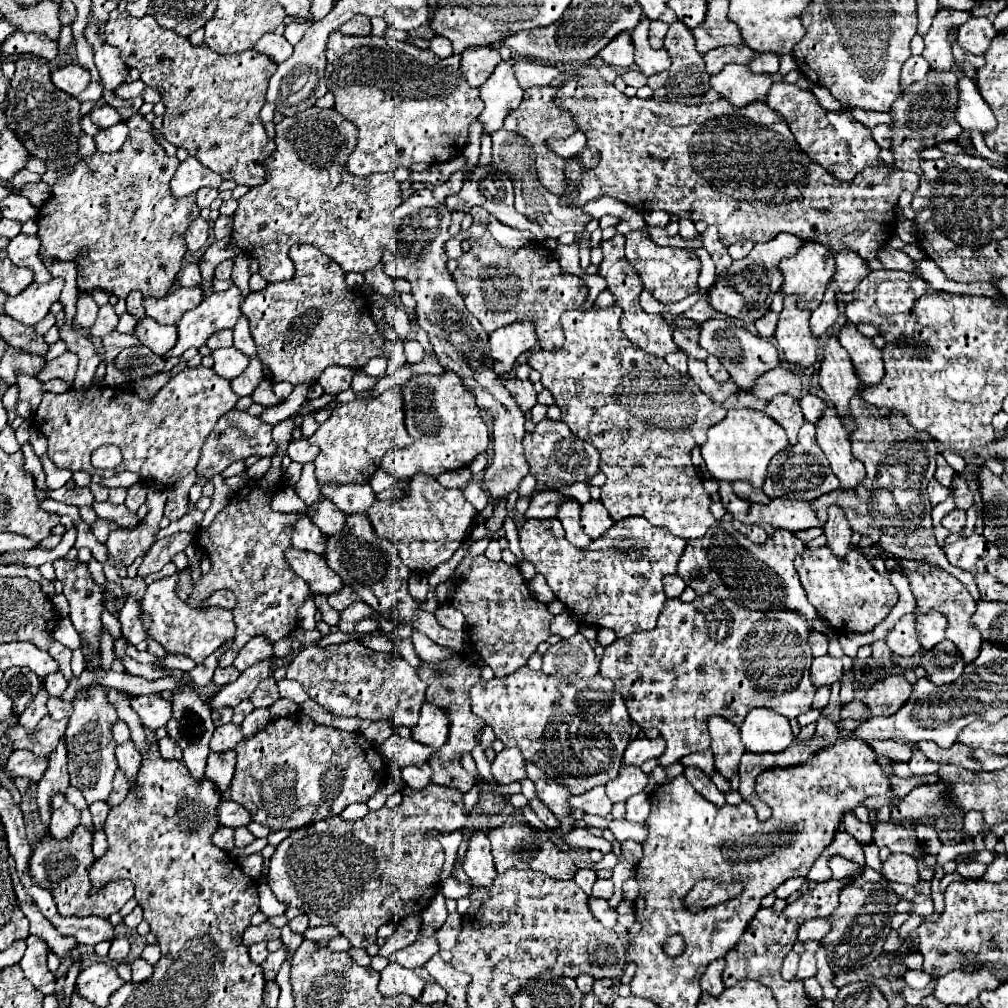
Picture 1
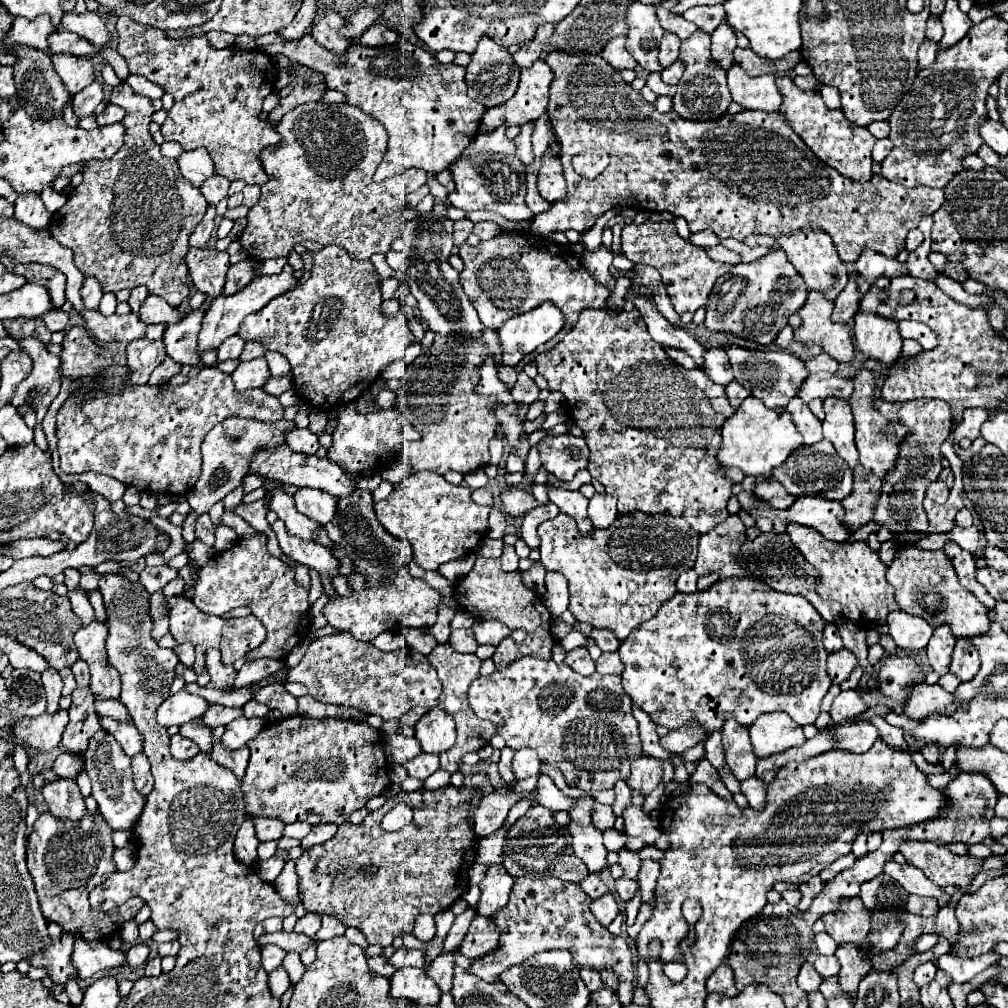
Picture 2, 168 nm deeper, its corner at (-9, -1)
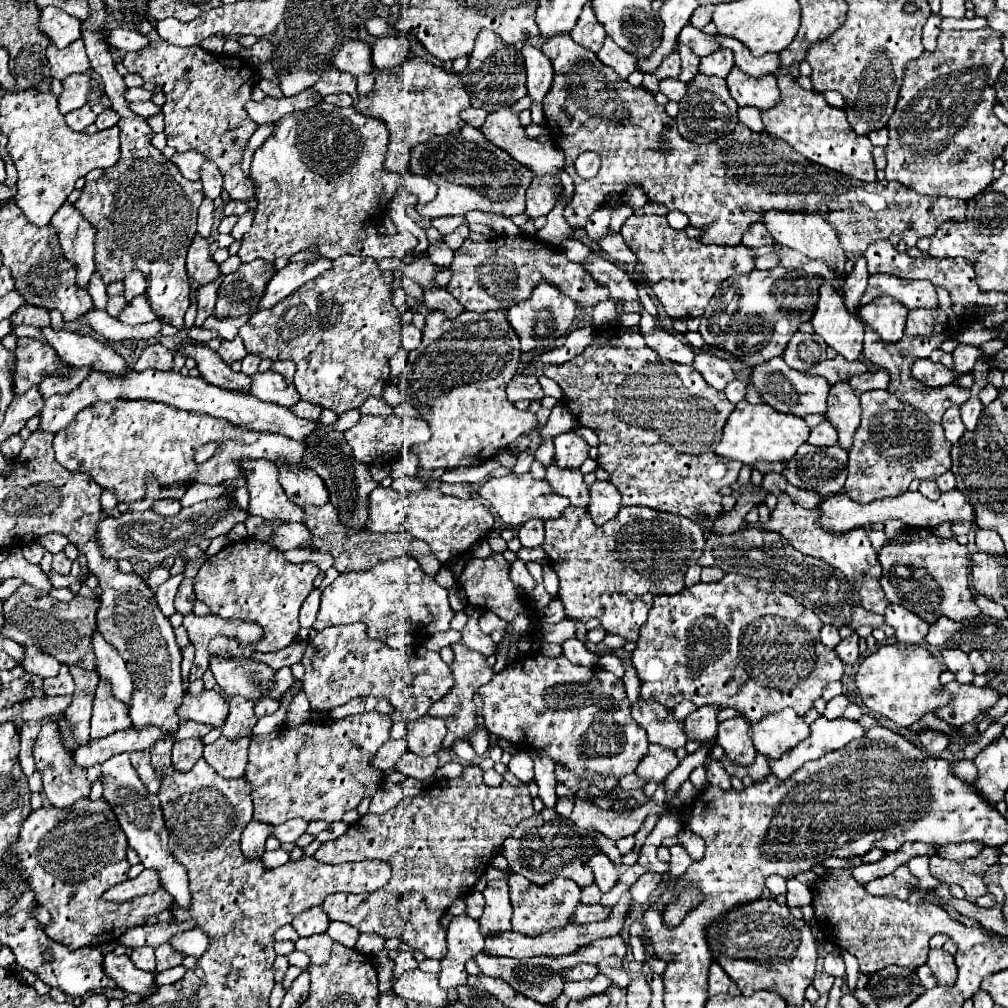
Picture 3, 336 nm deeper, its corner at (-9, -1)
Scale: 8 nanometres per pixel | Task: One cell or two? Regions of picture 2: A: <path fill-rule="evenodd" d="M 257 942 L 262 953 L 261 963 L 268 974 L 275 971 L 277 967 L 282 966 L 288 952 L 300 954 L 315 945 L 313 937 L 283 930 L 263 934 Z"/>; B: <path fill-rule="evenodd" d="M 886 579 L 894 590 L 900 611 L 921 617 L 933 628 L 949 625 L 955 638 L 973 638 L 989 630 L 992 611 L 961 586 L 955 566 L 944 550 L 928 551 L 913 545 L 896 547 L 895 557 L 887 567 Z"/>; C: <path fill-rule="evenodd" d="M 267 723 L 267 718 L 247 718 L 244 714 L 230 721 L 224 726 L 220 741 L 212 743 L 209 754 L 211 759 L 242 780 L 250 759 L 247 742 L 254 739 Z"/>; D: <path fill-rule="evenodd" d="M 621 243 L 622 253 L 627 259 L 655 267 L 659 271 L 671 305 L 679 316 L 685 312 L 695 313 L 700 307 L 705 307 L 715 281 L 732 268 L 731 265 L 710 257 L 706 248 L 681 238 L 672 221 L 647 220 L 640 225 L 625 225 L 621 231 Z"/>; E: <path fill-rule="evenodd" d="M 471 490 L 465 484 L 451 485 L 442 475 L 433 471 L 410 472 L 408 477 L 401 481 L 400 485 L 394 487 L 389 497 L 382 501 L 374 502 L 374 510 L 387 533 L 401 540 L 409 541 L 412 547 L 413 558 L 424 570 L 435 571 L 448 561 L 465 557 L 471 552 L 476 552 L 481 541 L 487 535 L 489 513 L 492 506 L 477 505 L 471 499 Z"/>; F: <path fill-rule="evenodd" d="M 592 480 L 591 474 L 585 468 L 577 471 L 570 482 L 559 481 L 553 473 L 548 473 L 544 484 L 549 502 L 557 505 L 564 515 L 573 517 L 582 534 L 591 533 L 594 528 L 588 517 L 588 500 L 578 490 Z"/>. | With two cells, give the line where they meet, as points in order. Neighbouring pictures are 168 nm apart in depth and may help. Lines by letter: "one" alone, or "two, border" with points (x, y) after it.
A: two, border (260, 946), (272, 943), (280, 946), (287, 952)
B: one
C: two, border (219, 742), (229, 749), (246, 746)
D: one
E: one
F: two, border (547, 481), (556, 486), (577, 491)

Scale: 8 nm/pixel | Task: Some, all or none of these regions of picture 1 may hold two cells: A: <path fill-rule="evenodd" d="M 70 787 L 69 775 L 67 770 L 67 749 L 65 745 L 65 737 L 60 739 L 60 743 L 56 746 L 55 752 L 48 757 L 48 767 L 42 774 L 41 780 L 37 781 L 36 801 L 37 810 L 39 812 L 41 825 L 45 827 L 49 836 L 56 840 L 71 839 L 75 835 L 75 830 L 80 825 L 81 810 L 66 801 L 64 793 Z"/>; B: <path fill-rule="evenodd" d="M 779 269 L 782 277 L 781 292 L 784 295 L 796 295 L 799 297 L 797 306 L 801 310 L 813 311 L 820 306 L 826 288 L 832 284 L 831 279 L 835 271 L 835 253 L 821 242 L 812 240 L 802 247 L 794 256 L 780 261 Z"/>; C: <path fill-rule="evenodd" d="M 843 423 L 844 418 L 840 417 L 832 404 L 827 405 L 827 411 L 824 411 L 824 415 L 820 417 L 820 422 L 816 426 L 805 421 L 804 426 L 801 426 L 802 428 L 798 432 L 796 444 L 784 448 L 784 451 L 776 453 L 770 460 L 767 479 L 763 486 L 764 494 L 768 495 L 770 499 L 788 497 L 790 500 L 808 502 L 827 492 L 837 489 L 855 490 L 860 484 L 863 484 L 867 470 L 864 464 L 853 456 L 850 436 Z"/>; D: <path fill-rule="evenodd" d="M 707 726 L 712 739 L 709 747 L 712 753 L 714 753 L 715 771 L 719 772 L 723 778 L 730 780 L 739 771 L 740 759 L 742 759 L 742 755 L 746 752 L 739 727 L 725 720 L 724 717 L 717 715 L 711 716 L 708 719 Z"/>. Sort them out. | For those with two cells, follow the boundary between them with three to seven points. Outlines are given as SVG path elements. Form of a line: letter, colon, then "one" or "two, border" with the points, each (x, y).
A: two, border (63, 794), (55, 794), (51, 798), (51, 819), (47, 830)
B: one
C: two, border (815, 426), (814, 435), (816, 443), (839, 482), (839, 488)
D: one

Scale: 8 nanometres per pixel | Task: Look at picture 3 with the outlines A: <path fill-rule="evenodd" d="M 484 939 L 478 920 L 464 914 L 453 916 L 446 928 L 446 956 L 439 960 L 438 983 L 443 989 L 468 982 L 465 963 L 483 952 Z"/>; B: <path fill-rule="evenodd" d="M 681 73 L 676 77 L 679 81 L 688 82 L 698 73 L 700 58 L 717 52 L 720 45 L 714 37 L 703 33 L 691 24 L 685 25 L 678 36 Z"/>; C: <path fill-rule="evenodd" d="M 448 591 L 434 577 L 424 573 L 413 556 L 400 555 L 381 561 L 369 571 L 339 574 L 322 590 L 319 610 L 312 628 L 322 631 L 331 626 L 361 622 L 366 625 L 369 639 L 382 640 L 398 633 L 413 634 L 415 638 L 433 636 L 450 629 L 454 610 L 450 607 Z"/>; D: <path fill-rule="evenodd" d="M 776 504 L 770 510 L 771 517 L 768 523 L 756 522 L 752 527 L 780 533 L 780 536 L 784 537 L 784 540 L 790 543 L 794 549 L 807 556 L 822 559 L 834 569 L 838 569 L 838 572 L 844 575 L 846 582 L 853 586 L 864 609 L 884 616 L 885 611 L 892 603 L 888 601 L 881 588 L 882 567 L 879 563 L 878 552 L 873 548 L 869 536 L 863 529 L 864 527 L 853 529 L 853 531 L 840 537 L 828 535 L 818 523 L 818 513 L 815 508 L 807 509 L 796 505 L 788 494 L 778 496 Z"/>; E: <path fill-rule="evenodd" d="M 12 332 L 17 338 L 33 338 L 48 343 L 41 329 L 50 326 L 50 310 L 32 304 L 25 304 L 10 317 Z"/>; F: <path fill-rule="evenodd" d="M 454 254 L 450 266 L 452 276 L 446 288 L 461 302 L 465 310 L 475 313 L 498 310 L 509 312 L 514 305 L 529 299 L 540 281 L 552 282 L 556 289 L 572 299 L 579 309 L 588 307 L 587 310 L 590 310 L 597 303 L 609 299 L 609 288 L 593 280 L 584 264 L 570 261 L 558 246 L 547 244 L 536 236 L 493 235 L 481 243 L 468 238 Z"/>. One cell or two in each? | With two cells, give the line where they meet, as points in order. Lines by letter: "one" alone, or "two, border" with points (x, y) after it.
A: one
B: two, border (679, 45), (686, 44), (699, 58)
C: one
D: one
E: two, border (12, 328), (20, 325), (33, 325), (41, 328)
F: one

